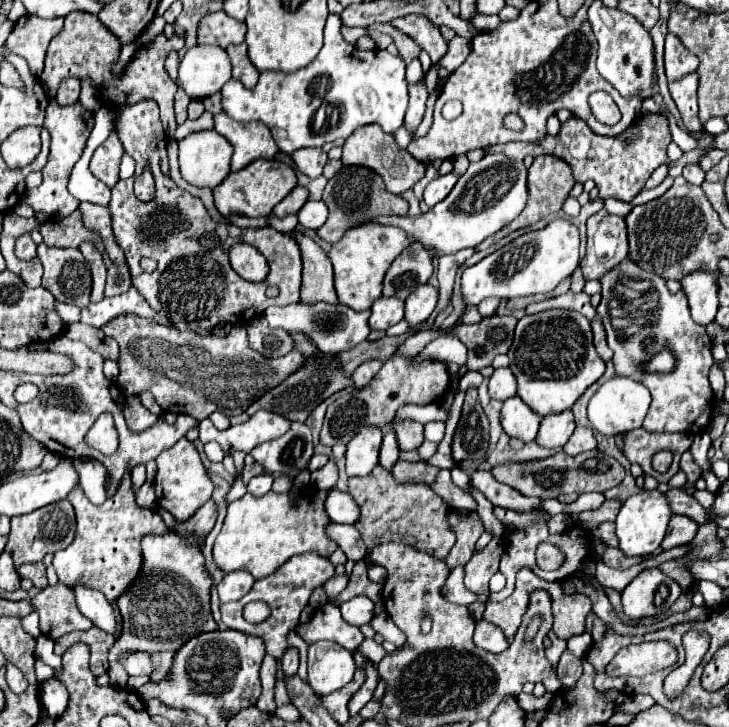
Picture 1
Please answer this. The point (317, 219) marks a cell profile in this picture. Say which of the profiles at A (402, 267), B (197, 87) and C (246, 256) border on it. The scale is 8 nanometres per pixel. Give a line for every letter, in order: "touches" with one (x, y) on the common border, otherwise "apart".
A: apart
B: apart
C: apart

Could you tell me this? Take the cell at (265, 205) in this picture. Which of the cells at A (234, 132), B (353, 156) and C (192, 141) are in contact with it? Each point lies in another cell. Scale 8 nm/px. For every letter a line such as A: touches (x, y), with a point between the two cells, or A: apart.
A: touches (251, 164)
B: apart
C: touches (222, 179)

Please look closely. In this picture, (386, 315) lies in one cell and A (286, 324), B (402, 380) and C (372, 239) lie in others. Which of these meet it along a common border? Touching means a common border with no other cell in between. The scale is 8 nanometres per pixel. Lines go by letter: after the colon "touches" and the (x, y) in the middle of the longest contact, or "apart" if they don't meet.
A: touches (367, 321)
B: apart
C: touches (374, 301)

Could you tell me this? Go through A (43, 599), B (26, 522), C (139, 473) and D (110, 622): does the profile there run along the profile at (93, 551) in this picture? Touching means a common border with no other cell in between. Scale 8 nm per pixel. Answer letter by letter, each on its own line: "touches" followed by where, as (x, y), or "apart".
A: touches (65, 585)
B: touches (74, 529)
C: touches (131, 483)
D: touches (95, 589)

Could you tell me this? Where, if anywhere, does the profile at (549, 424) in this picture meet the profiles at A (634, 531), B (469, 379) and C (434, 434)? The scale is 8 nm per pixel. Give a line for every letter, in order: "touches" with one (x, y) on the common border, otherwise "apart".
A: apart
B: apart
C: apart

